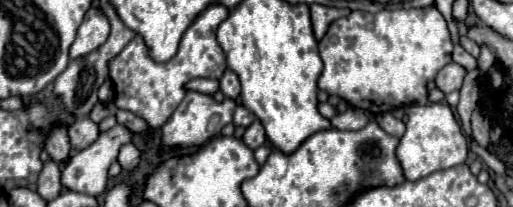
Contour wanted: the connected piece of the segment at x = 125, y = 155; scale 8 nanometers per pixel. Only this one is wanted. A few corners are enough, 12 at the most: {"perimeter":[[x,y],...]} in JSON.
{"perimeter":[[128,143],[120,149],[118,163],[124,171],[136,171],[140,151]]}

